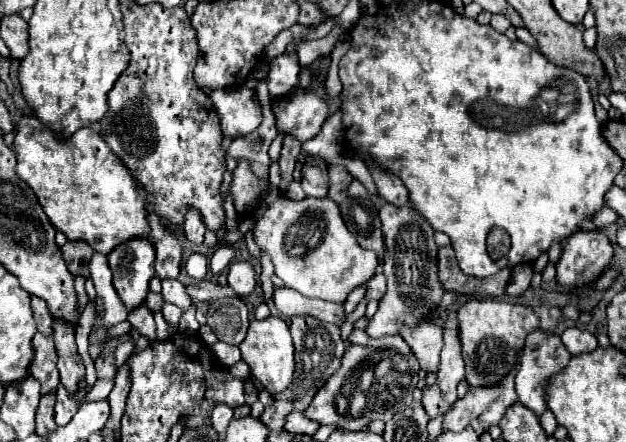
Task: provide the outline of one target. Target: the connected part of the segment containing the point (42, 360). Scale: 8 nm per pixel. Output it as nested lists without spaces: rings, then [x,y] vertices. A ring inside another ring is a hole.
[[[36,333],[32,339],[34,345],[34,359],[30,363],[30,375],[40,381],[42,385],[42,395],[52,393],[58,387],[60,375],[56,369],[56,349],[54,349],[54,339],[44,337],[42,333]]]

